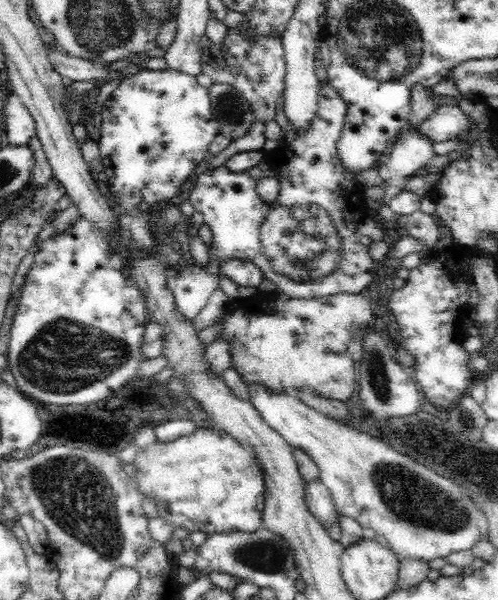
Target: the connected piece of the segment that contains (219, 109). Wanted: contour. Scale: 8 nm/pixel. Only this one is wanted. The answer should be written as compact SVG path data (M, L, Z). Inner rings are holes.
M215 83L208 91L221 134L231 140L245 136L254 122L254 116L243 97L228 84Z

